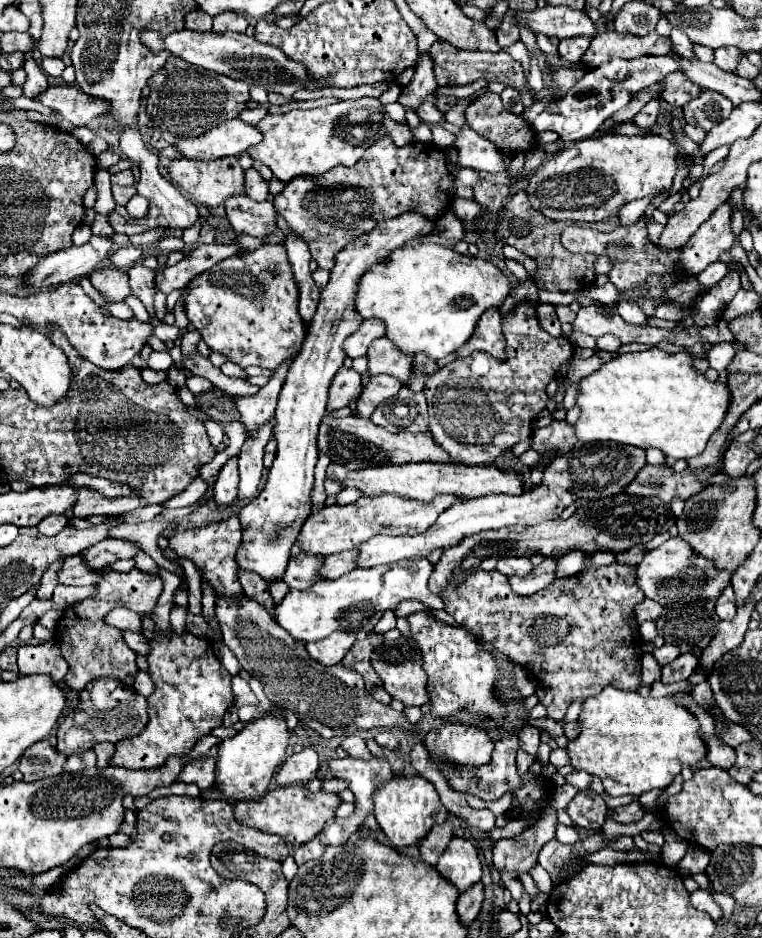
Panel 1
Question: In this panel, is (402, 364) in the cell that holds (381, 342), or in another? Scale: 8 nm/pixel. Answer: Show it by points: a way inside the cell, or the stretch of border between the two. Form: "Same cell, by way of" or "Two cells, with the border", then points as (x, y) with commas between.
Same cell, by way of (396, 368)

